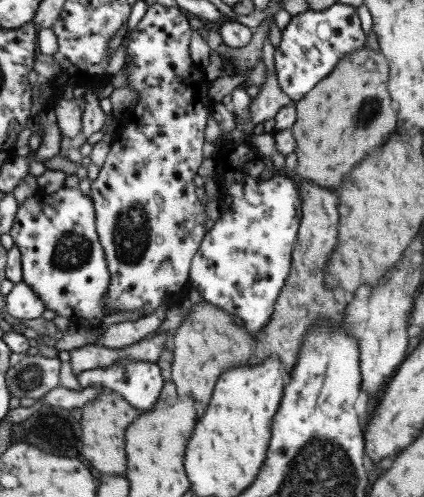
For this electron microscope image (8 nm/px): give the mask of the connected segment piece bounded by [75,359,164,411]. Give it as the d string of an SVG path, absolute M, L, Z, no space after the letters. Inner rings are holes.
M121 359L107 368L83 370L81 374L75 376L75 380L82 389L98 384L99 387L105 387L108 391L119 393L129 406L133 406L138 411L153 410L153 404L157 402L164 383L159 375L159 367L155 363L131 359Z

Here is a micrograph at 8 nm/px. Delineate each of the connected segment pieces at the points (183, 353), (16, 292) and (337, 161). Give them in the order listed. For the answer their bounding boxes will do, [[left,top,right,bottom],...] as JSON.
[[170,299,254,419],[4,281,45,318],[290,47,396,193]]

